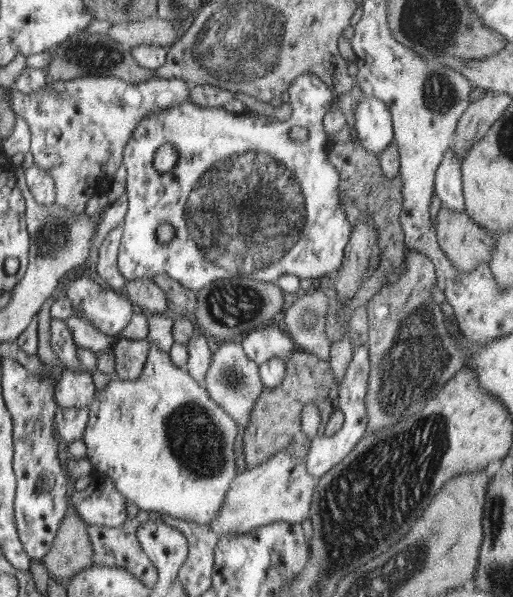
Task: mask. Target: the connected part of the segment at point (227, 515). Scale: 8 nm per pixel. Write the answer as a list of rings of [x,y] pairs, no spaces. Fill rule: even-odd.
[[[285,451],[264,461],[258,467],[237,475],[226,492],[225,501],[214,521],[208,525],[217,537],[231,533],[248,533],[277,521],[302,522],[309,518],[310,504],[317,478],[306,470],[306,463]]]

